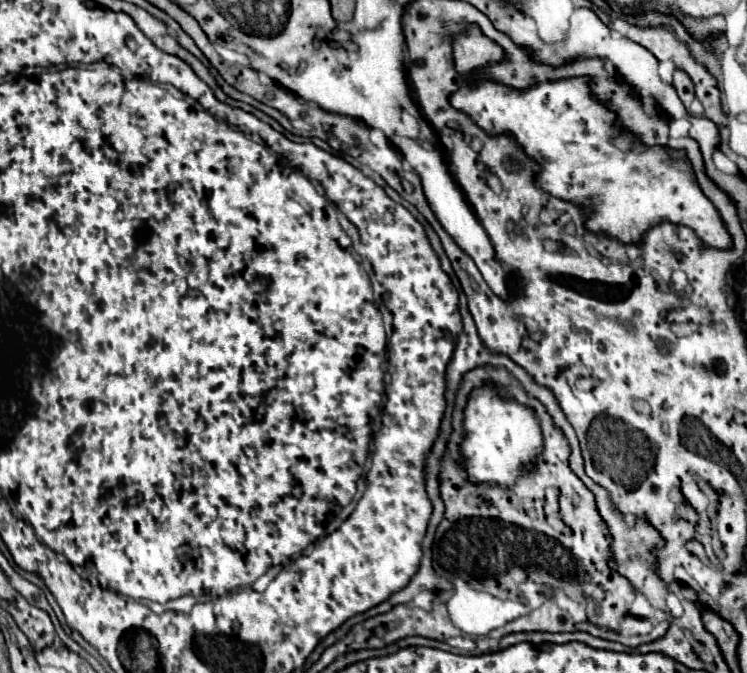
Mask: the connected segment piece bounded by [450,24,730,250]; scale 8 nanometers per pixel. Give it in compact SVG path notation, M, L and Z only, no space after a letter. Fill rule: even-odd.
M466 24L466 28L454 34L450 40L454 68L464 78L464 84L450 94L450 104L456 110L468 114L474 124L486 134L514 136L516 144L526 152L526 156L540 164L540 172L534 174L534 184L554 198L588 208L590 212L586 218L586 228L590 232L610 236L622 244L640 244L650 228L662 222L672 222L692 228L704 246L730 250L730 234L726 234L726 226L722 226L722 218L718 218L718 210L714 210L714 204L706 198L706 194L702 194L702 190L698 190L698 184L688 180L684 172L678 172L670 166L670 160L682 156L682 150L666 150L666 146L636 146L636 150L632 152L622 152L620 148L616 148L612 142L618 128L614 126L614 110L610 110L606 102L598 100L592 94L590 76L552 82L546 80L526 90L514 90L512 86L502 86L494 80L482 80L478 84L472 84L470 80L476 68L490 68L492 64L504 60L502 46L498 46L492 38L486 38L482 30L478 30L478 26L474 24Z

